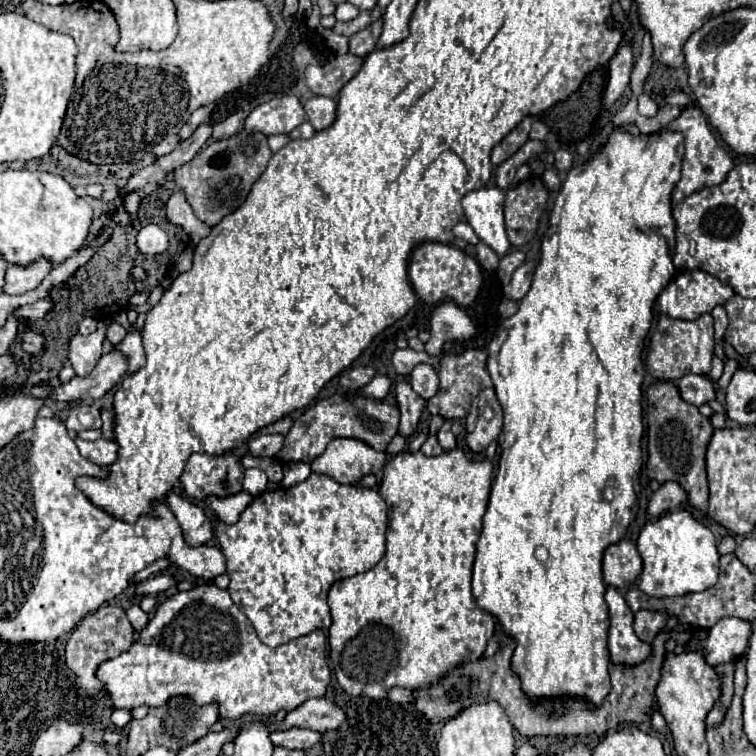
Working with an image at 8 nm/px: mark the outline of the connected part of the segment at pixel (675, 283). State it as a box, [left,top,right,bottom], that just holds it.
[656,270,734,320]

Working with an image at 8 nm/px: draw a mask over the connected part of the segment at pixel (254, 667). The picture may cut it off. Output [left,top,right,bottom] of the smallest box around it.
[96,584,330,722]

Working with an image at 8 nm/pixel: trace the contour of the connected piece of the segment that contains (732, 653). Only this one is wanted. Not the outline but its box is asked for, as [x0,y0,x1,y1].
[688,618,750,666]

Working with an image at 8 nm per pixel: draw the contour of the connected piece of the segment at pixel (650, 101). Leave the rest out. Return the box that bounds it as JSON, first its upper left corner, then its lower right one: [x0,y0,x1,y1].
[638,96,658,116]

